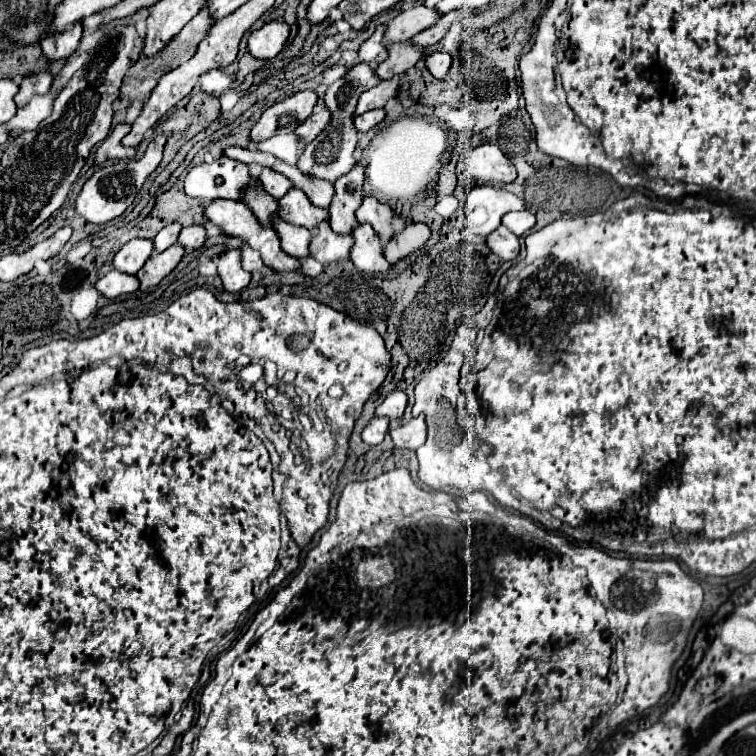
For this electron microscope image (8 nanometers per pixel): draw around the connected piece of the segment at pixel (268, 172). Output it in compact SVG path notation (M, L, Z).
M262 169L260 181L274 199L282 199L282 195L286 195L286 191L292 187L292 183L282 173L276 173L272 169Z

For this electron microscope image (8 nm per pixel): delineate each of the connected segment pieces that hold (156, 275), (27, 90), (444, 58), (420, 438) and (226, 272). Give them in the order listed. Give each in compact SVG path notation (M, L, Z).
M172 245L172 247L168 247L166 251L162 251L162 253L154 253L148 261L146 261L146 265L142 267L142 271L138 271L136 273L136 277L140 279L140 289L142 291L146 291L146 289L150 289L150 287L154 287L154 285L158 285L168 273L172 273L174 269L176 269L176 265L180 263L180 259L184 257L184 249L182 249L182 245Z
M40 71L40 73L34 73L34 75L26 75L20 83L18 95L14 97L16 105L24 107L36 93L40 93L40 95L48 93L48 89L52 85L52 79L54 79L54 75L50 71Z
M440 51L430 53L426 57L426 67L436 79L444 79L452 67L452 57L448 53L440 53Z
M418 415L418 417L410 419L406 425L400 425L396 429L392 429L390 437L392 437L392 441L394 441L396 447L406 447L406 449L416 451L426 441L424 415Z
M240 249L216 255L212 261L218 265L218 275L220 275L226 291L238 293L250 285L250 273L244 271L244 267L242 267Z

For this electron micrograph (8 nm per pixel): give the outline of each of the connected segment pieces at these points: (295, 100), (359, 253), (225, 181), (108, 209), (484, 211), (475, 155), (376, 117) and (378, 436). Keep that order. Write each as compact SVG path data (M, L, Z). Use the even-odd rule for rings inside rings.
M298 91L292 97L274 103L262 113L260 121L252 127L252 141L258 143L280 133L292 133L300 123L304 123L312 115L316 101L316 91Z
M362 223L356 227L352 237L354 237L354 247L350 251L350 259L360 271L366 273L390 271L392 265L384 257L384 245L372 227L366 227L366 223Z
M226 155L212 163L200 163L184 179L184 191L204 203L212 199L240 199L240 189L252 183L248 165Z
M158 135L156 139L150 141L146 153L142 155L142 159L128 159L128 161L118 161L112 165L104 165L100 167L82 187L78 199L76 199L76 215L84 217L88 223L108 223L114 217L120 217L136 199L142 183L146 181L146 177L158 167L160 159L162 159L162 149L166 143L166 135Z
M484 185L468 191L466 199L466 229L476 235L490 235L508 211L524 211L526 205L514 193Z
M492 143L476 147L466 157L466 165L470 175L482 183L512 183L516 179L516 169L510 159Z
M374 109L374 111L366 111L362 115L358 115L354 119L354 127L356 131L370 131L372 127L376 127L380 121L384 119L384 109Z
M374 417L368 427L362 431L362 441L366 445L380 445L388 433L388 419Z

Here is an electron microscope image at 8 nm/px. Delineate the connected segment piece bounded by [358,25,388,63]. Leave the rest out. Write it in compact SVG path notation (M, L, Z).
M378 25L376 27L376 31L374 31L374 35L368 39L368 41L364 41L362 43L362 47L360 47L360 61L376 61L376 63L380 63L382 59L386 59L386 45L382 43L382 39L384 39L384 31L386 31L386 25Z

